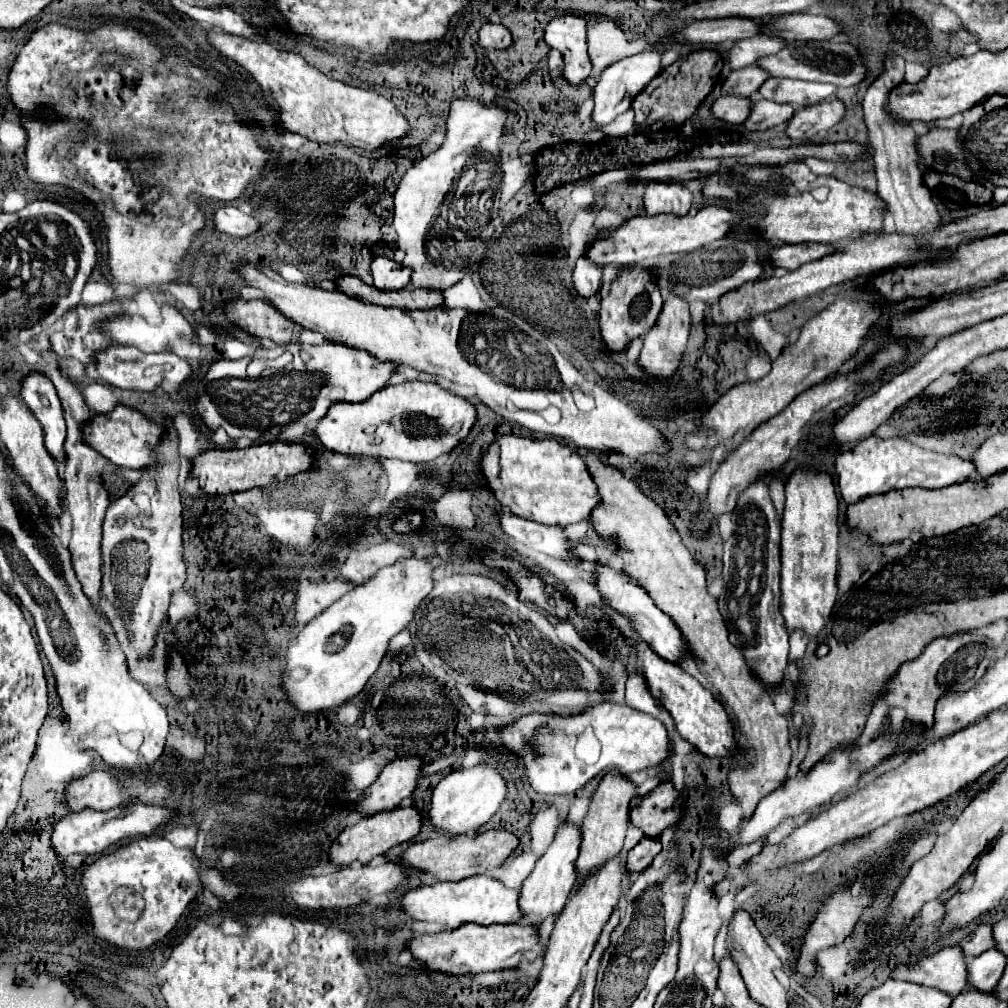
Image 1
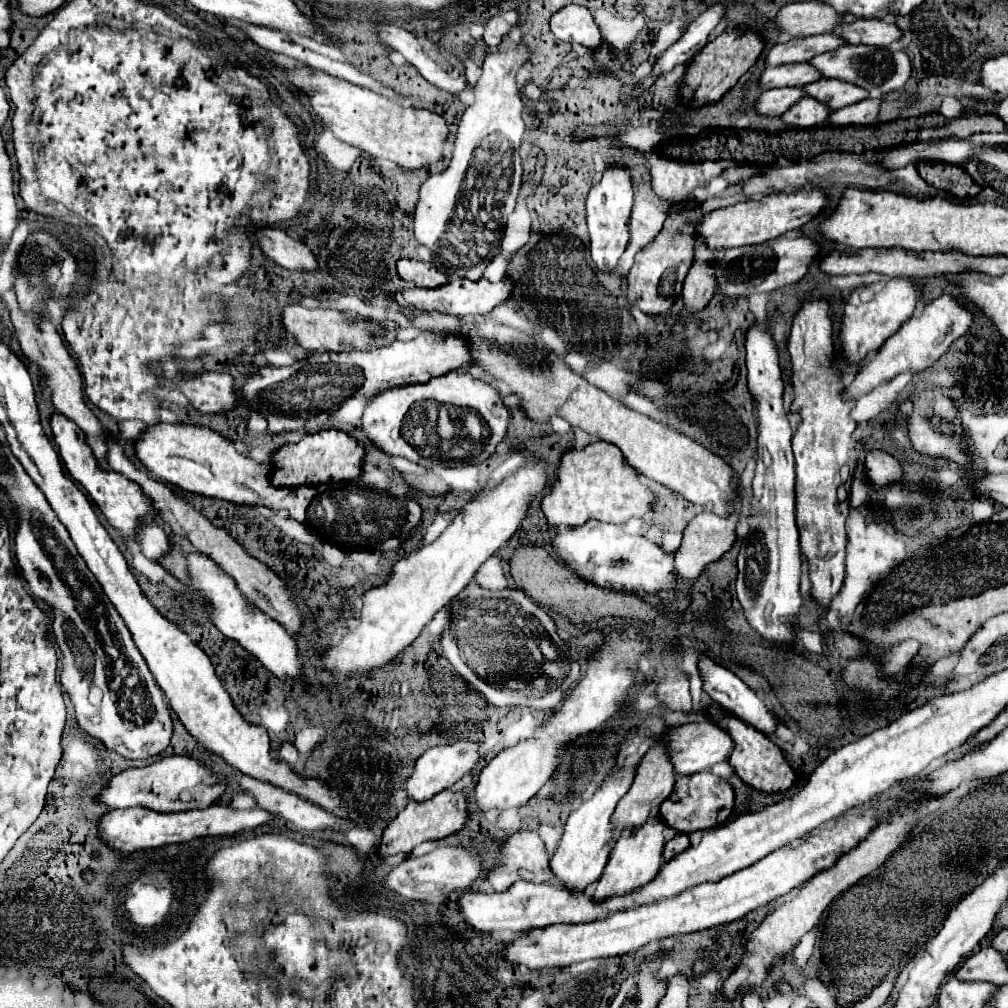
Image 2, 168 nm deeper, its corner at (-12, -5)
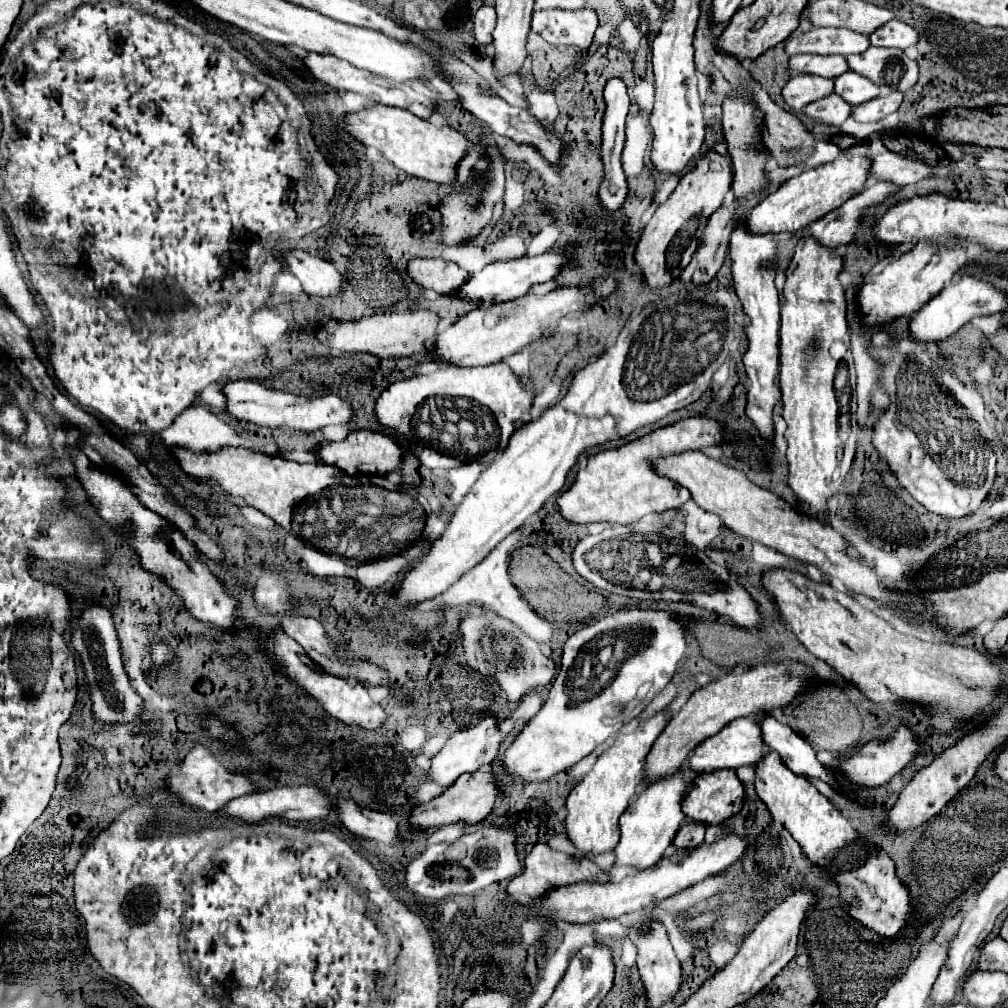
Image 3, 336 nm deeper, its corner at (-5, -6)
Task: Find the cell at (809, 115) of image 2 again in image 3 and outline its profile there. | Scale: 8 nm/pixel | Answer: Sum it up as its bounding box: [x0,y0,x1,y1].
[805,95,851,125]

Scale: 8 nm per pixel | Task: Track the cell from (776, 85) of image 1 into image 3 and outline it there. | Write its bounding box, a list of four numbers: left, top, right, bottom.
[835,71,881,105]

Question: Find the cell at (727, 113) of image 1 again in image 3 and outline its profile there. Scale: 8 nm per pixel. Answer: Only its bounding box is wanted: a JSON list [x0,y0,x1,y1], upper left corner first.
[783,73,833,109]

